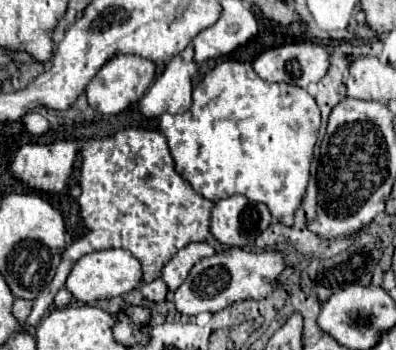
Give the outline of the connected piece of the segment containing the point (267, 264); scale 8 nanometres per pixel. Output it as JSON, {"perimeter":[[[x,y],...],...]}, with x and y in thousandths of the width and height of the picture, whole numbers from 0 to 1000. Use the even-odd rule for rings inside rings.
{"perimeter":[[[591,703],[566,720],[545,720],[540,731],[510,737],[500,754],[490,754],[465,811],[439,834],[444,886],[470,903],[495,903],[505,891],[540,897],[601,857],[667,857],[707,811],[702,794],[722,766],[722,731],[702,714],[626,720]]]}

